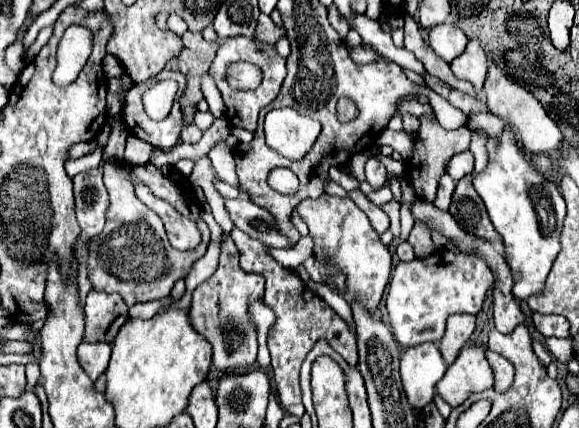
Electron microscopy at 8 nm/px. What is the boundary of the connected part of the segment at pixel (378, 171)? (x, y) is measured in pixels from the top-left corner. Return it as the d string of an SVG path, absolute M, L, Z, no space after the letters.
M369 158L367 160L367 166L365 166L365 176L367 176L367 182L373 188L381 188L385 184L387 170L385 170L385 166L377 158Z

